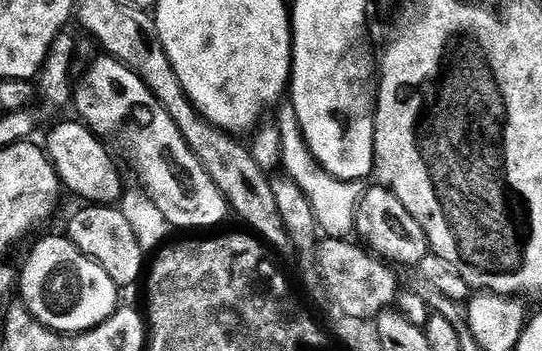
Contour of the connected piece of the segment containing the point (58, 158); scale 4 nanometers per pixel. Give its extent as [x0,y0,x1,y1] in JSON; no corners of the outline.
[43,120,121,203]

